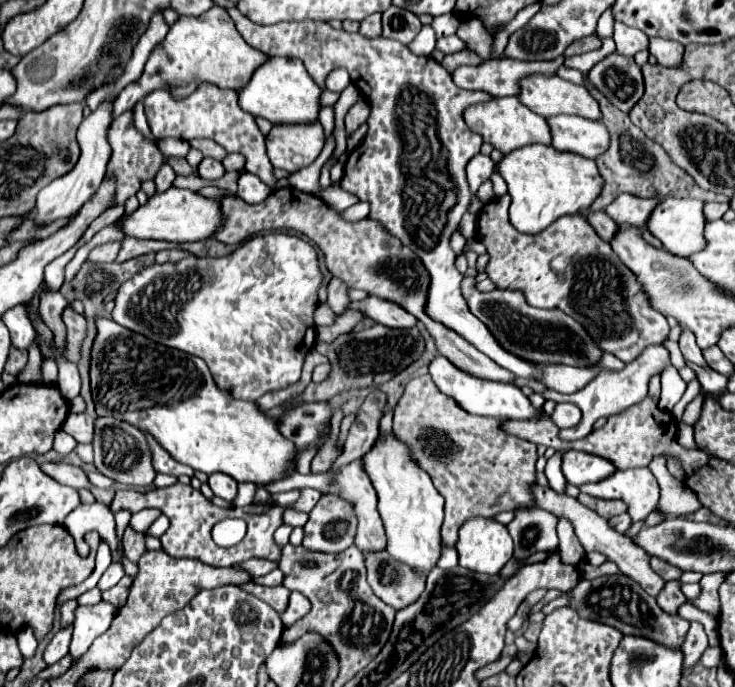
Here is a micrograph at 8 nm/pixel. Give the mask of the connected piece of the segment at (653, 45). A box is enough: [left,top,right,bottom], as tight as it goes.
[649,38,683,66]

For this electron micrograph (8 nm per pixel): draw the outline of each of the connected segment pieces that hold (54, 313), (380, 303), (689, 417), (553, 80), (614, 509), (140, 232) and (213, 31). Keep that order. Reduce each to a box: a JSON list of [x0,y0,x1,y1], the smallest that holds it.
[[39,284,69,346],[351,296,417,328],[683,394,703,424],[519,74,599,120],[577,494,627,520],[121,186,221,242],[115,6,267,116]]

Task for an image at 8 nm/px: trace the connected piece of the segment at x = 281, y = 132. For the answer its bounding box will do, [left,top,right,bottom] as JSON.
[265,122,325,172]

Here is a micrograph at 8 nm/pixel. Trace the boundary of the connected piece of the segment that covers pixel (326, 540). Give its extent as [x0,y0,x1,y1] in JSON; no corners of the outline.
[303,494,357,552]

